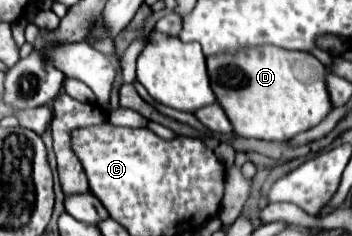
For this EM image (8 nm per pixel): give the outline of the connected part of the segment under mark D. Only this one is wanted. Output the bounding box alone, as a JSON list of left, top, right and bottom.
[206,46,330,140]

